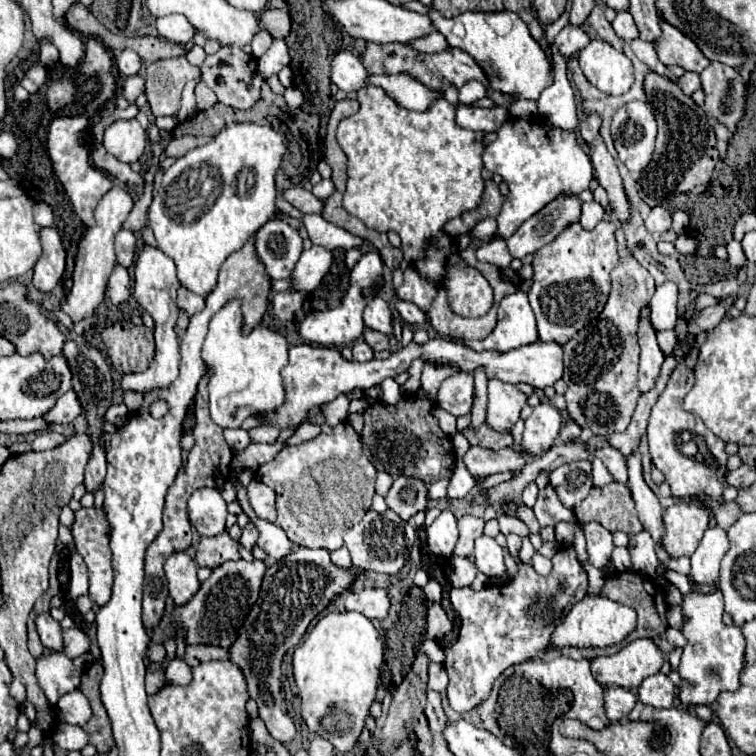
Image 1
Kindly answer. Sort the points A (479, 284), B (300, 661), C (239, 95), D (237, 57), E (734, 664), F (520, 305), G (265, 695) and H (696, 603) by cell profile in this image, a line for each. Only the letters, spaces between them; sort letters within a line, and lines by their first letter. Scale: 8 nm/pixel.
A
B
C D
E H
F
G

